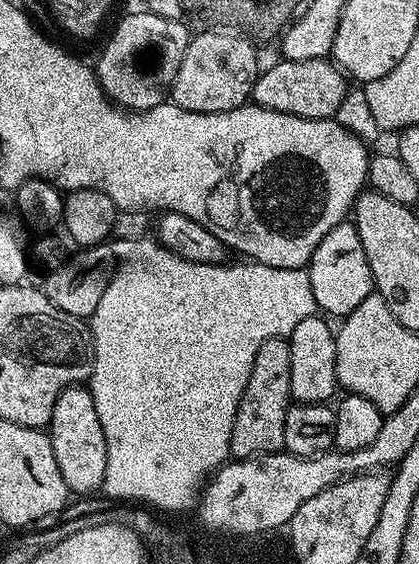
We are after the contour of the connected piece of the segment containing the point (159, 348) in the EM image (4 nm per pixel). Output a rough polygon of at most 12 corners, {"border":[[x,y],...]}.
{"border":[[115,241],[90,391],[116,502],[184,512],[229,459],[307,267]]}

